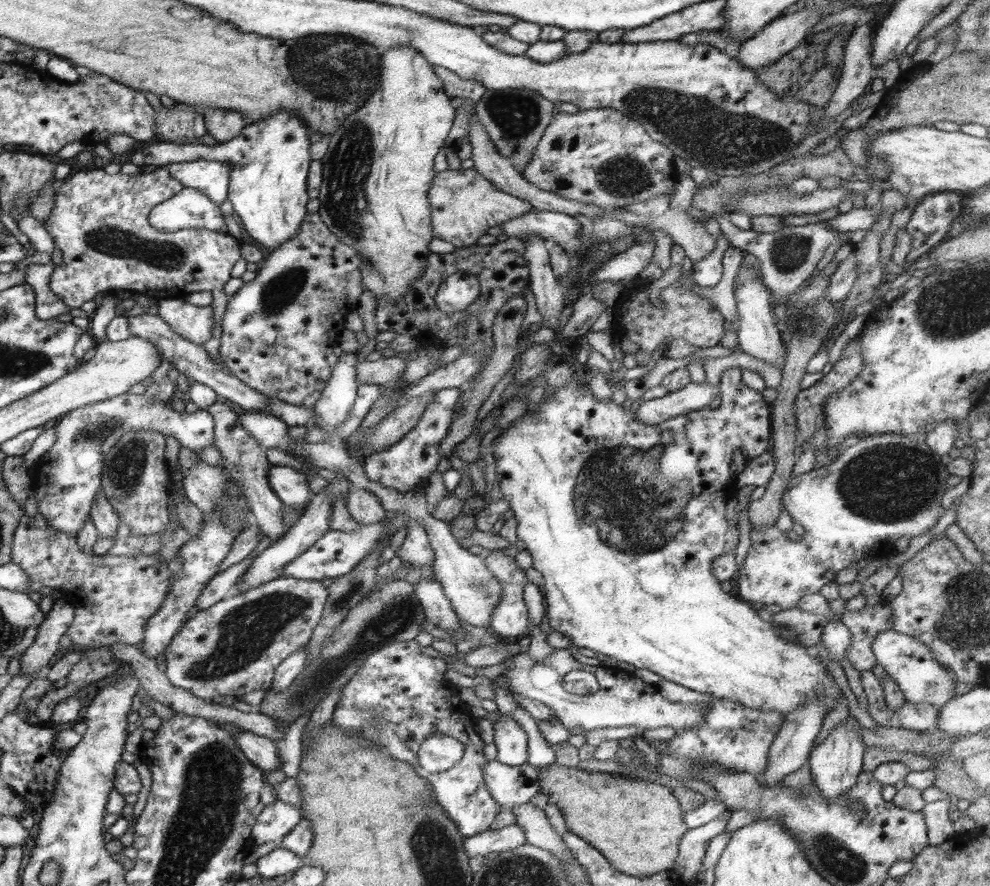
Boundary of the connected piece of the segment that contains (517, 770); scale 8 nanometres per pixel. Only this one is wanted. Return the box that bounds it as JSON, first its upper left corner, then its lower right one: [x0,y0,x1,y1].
[483,760,539,809]

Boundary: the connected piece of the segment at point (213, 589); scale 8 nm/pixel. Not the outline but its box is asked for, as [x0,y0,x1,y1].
[196,550,260,610]

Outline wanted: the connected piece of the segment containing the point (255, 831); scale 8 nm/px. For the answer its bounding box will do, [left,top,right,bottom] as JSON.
[251,798,303,849]

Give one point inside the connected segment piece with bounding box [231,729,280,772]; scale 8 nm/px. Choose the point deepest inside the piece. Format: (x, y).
(262, 752)

